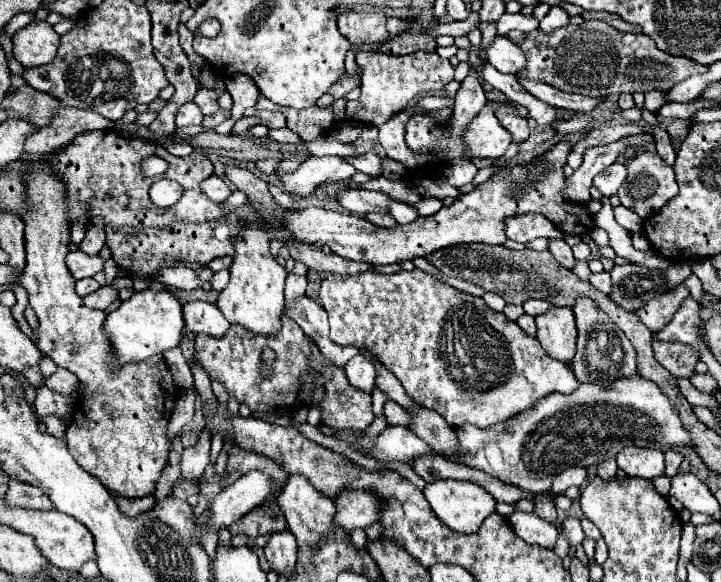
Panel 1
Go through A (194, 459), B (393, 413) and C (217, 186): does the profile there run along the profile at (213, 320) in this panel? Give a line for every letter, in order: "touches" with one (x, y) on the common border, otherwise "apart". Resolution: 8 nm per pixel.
A: apart
B: apart
C: apart

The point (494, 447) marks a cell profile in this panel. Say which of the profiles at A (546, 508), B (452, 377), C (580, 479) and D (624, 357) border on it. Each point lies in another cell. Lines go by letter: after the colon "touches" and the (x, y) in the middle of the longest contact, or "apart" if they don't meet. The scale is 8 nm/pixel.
A: touches (541, 492)
B: touches (519, 412)
C: touches (561, 472)
D: touches (611, 384)

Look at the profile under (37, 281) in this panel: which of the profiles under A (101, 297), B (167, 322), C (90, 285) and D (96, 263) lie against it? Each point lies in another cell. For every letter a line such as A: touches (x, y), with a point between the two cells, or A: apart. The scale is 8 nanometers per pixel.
A: touches (90, 307)
B: touches (113, 352)
C: touches (76, 291)
D: touches (68, 267)

